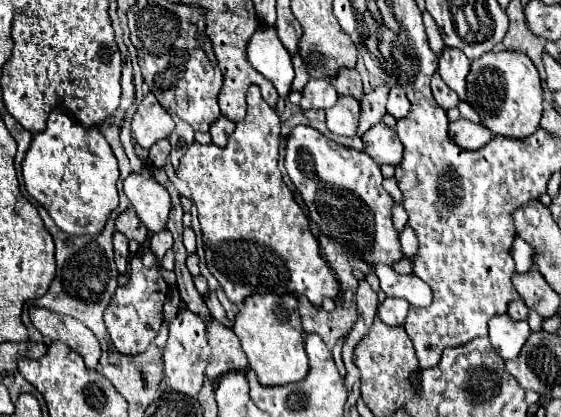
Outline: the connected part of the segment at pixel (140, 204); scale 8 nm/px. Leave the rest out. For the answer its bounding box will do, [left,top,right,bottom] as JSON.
[123,172,171,232]

